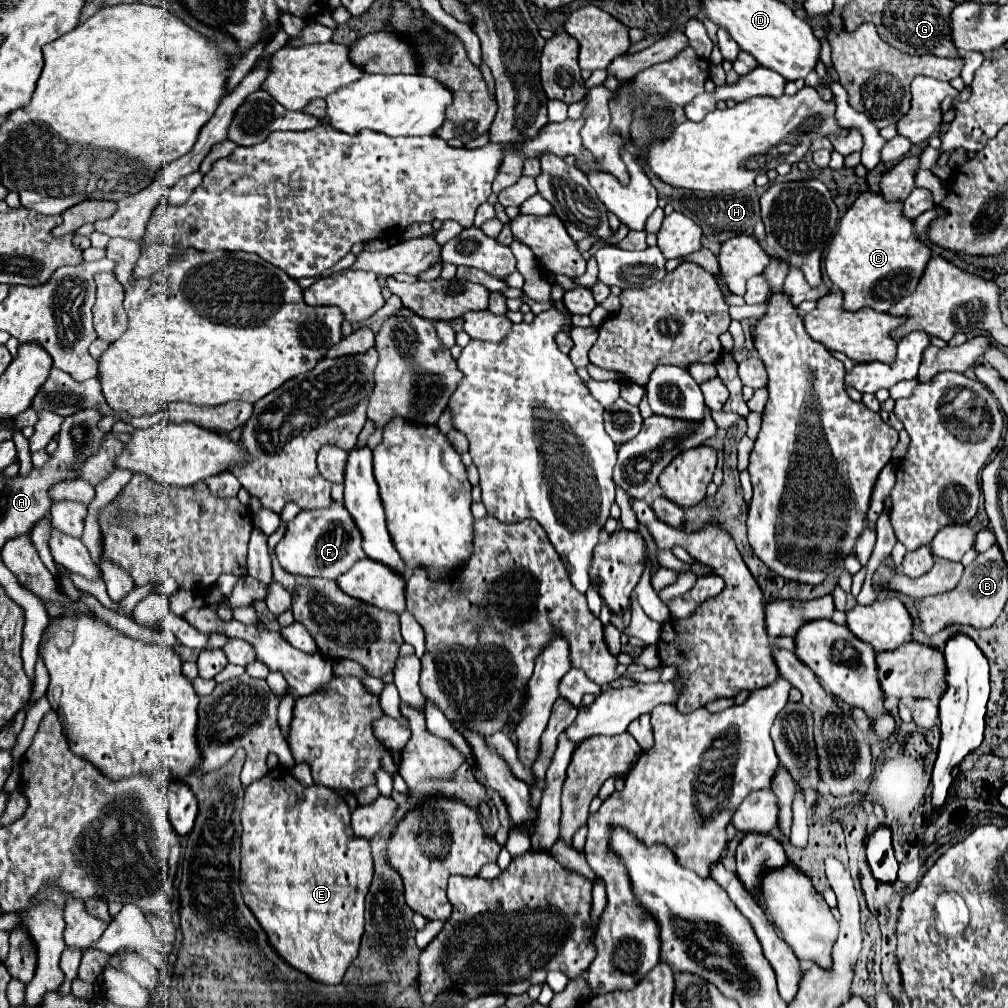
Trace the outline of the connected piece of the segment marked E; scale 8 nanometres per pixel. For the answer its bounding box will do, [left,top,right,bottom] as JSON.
[241,766,373,986]

